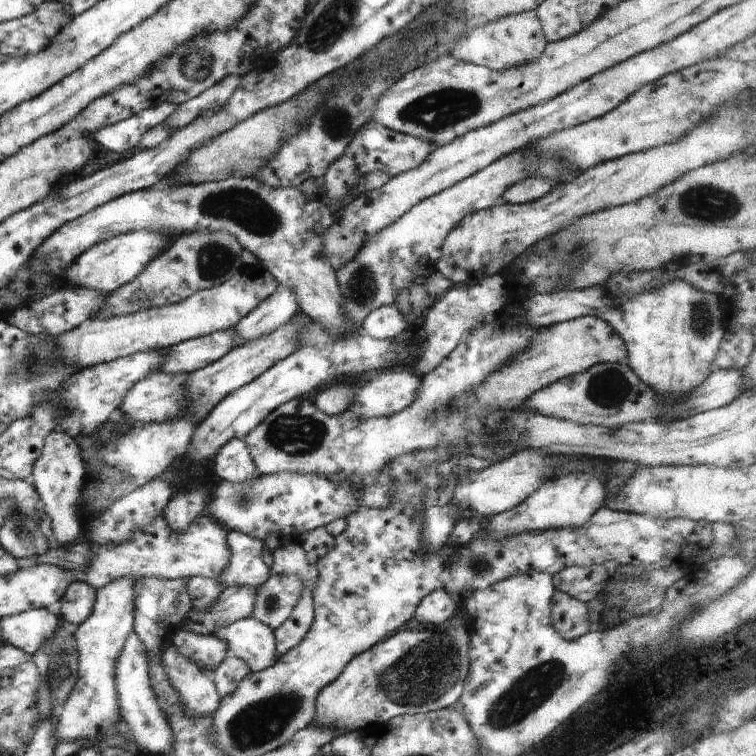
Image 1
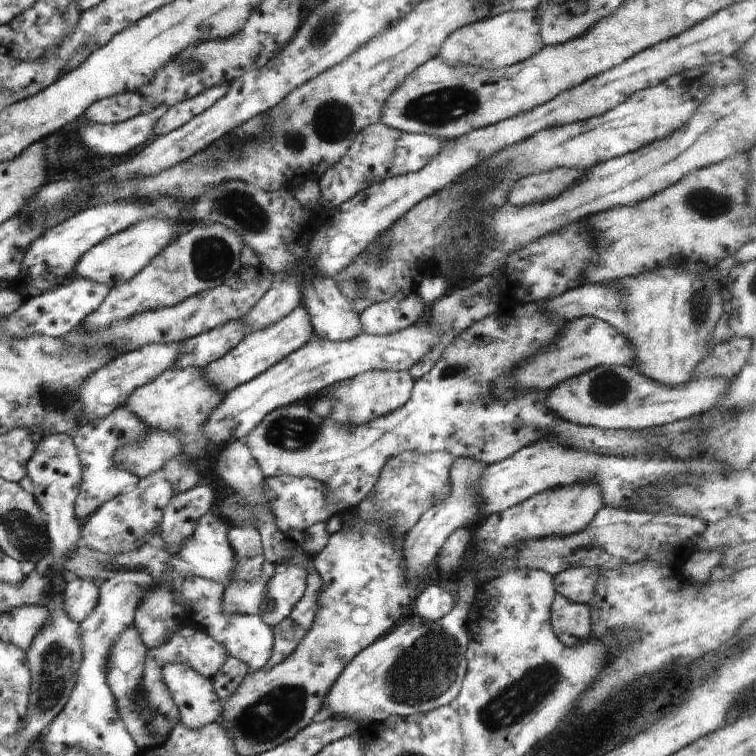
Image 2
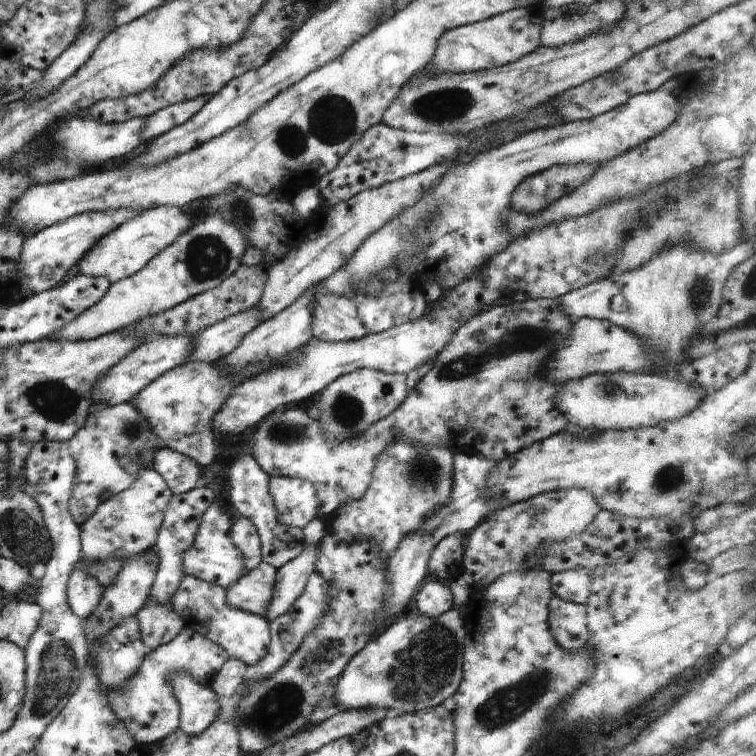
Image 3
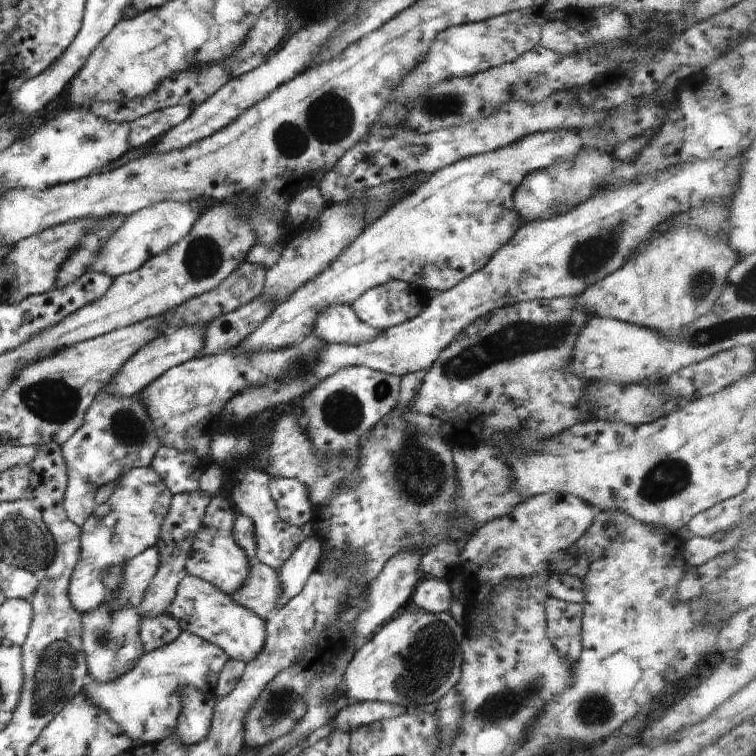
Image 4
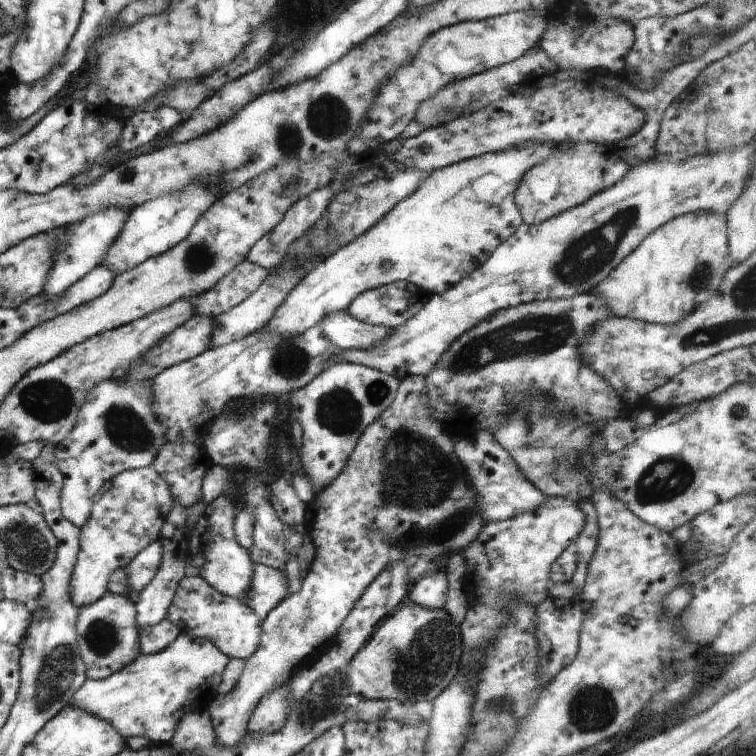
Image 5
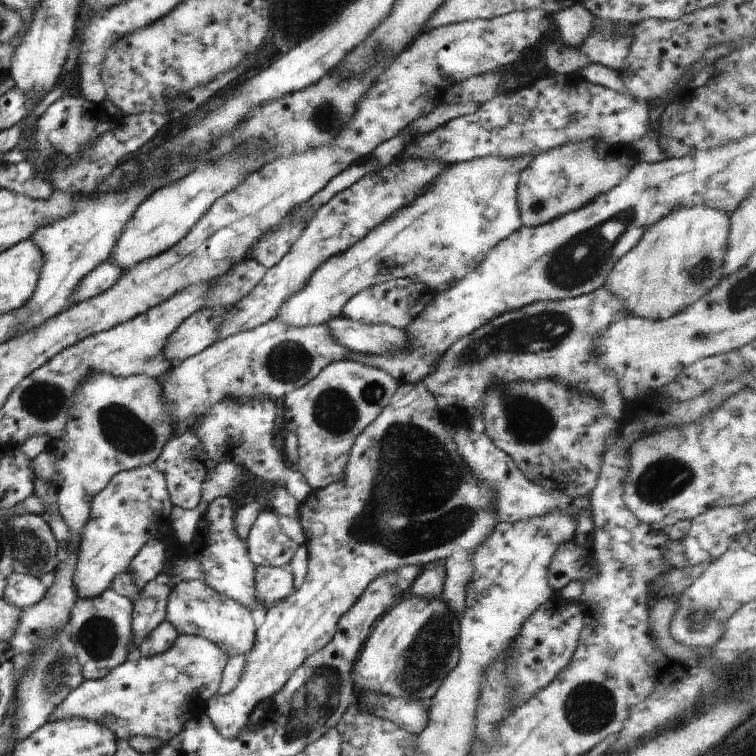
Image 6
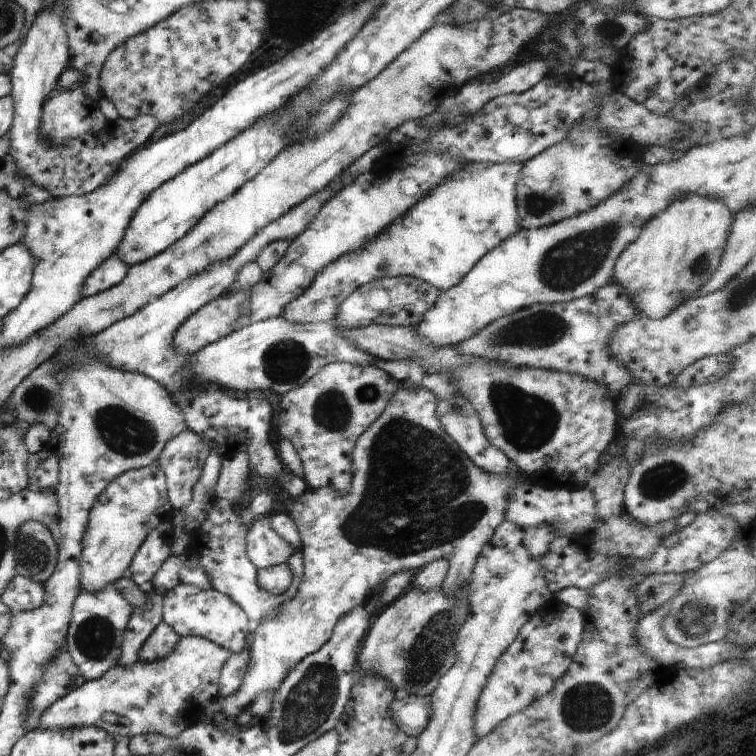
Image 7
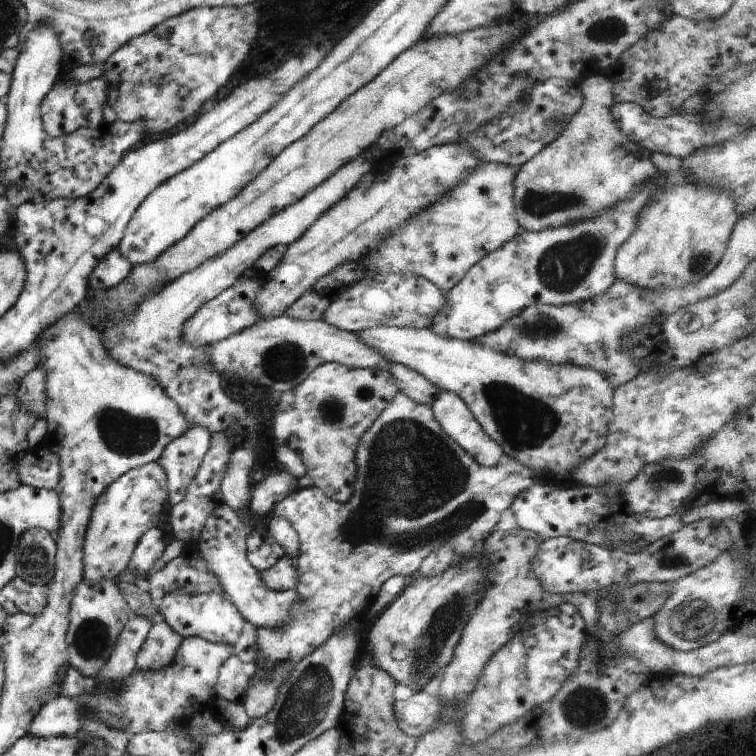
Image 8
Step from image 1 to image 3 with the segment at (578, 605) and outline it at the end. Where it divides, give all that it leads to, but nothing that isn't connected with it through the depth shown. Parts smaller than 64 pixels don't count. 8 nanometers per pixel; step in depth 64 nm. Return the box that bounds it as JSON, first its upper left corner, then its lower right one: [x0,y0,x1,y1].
[549,597,587,652]

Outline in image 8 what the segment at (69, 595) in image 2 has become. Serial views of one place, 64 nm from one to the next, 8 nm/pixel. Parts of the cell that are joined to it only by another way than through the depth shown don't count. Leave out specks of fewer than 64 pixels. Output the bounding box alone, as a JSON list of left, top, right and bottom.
[83,462,171,585]

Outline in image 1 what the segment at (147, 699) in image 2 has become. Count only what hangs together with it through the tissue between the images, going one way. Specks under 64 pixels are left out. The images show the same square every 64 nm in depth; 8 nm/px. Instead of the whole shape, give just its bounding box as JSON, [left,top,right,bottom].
[170,625,227,672]

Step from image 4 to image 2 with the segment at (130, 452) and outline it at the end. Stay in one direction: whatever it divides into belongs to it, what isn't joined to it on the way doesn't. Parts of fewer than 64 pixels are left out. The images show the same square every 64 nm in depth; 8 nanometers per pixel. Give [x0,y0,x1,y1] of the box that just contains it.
[72,406,148,518]

